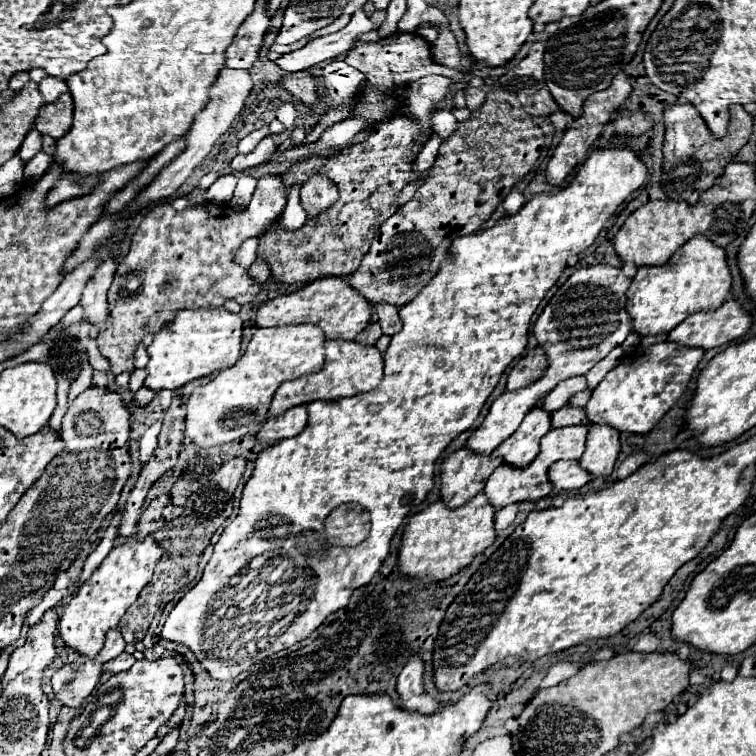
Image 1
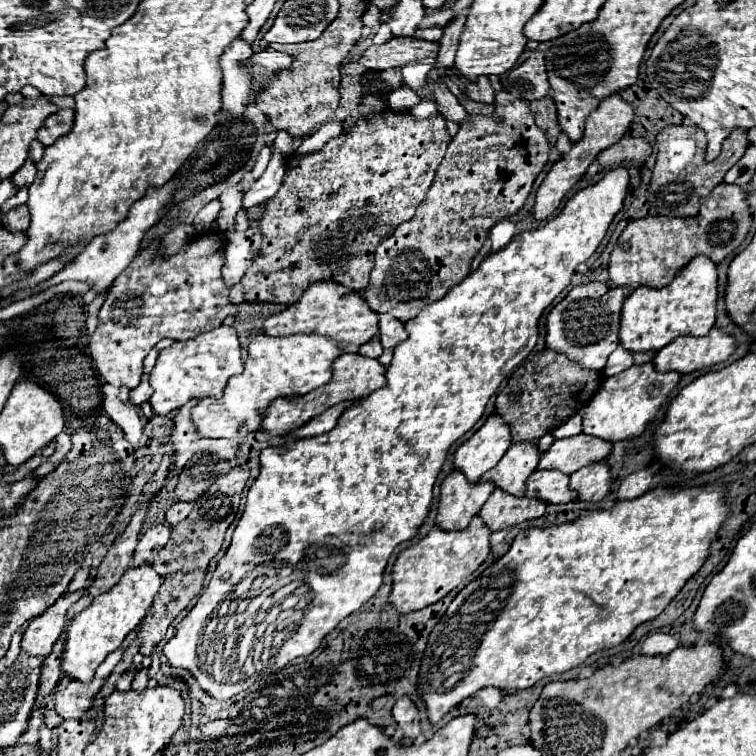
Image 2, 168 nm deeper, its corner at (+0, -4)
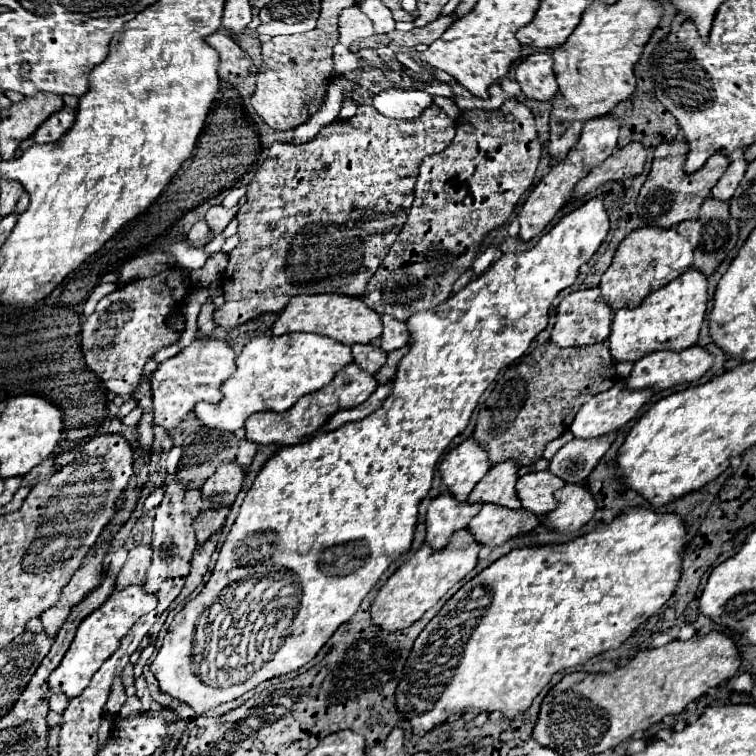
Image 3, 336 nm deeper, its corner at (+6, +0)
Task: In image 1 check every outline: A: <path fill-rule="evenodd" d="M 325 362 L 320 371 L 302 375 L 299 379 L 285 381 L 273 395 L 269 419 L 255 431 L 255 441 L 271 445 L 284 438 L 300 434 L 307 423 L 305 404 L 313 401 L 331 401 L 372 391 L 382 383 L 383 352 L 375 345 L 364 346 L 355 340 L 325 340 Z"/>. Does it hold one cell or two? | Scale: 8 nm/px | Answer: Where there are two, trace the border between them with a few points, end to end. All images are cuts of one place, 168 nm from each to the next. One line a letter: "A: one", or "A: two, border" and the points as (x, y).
A: two, border (304, 406), (297, 404), (269, 418)

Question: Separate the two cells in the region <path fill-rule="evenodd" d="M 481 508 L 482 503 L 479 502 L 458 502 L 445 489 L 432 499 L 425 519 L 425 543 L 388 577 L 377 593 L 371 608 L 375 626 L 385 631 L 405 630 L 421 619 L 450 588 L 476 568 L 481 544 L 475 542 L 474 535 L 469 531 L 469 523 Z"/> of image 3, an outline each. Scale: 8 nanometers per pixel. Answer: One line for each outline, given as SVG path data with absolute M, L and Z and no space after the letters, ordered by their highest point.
M444 489L440 495L432 499L427 508L425 543L429 543L434 550L444 549L454 532L469 528L470 520L481 508L482 503L479 502L458 502L454 495Z
M469 528L454 532L442 550L434 550L429 543L424 543L388 577L377 593L371 608L375 626L396 631L405 630L417 622L450 588L476 568L480 548L481 544L475 542Z

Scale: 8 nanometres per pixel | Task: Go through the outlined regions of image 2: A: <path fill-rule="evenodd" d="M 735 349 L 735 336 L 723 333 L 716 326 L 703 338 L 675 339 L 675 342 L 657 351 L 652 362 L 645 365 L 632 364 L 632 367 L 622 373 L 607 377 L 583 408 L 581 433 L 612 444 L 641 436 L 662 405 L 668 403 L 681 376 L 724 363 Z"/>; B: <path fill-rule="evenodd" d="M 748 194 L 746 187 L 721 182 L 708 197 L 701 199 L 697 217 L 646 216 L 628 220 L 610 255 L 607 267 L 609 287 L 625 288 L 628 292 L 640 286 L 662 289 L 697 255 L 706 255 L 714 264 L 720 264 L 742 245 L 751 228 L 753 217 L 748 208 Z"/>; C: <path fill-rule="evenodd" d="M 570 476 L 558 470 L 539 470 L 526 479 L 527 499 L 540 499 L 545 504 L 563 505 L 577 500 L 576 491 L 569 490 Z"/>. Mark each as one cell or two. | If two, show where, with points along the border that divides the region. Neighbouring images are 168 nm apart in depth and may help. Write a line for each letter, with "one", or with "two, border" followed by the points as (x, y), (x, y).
A: two, border (650, 362), (660, 372), (674, 370), (681, 375)
B: one
C: one

